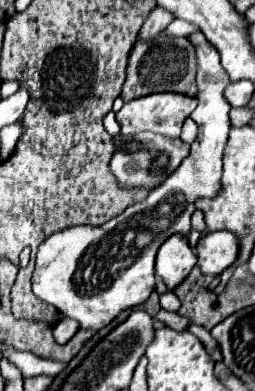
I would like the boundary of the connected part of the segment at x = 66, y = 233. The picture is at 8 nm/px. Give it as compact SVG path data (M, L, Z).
M201 31L191 33L191 45L197 55L197 109L191 119L199 125L199 135L191 143L191 155L179 165L175 175L167 177L163 185L153 189L143 203L127 207L111 221L89 227L77 225L53 233L37 253L33 271L33 293L55 305L65 317L79 321L81 329L99 331L113 321L123 309L131 309L151 295L155 287L155 255L161 243L173 233L191 231L191 213L197 197L217 195L221 183L221 159L227 145L231 119L231 105L223 95L231 85L221 67L219 51L207 43Z

